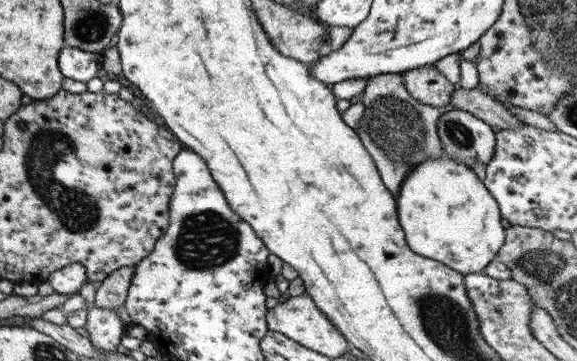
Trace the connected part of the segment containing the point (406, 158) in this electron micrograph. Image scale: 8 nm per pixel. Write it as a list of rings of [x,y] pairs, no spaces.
[[[387,73],[367,77],[365,87],[359,95],[363,110],[356,133],[361,144],[372,158],[385,188],[396,198],[404,176],[413,165],[425,159],[443,156],[443,148],[437,131],[436,120],[445,108],[421,104],[411,98],[402,84],[400,73]]]

